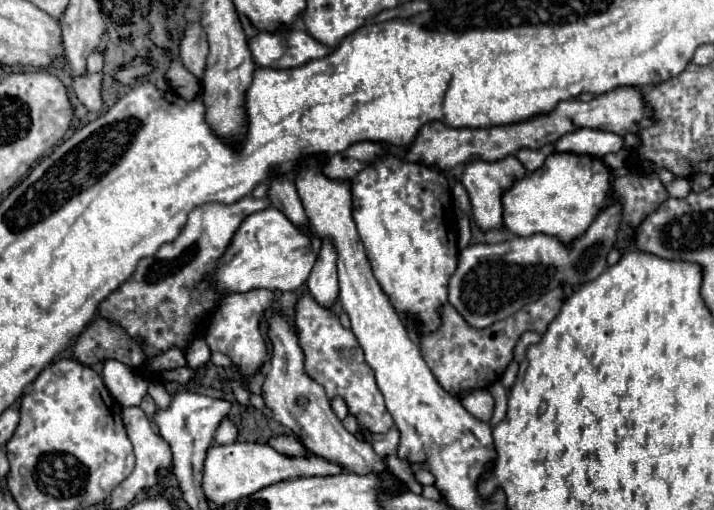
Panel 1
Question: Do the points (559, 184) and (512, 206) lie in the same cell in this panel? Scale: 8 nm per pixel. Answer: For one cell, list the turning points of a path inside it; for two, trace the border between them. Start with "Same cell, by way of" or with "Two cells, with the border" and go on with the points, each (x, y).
Same cell, by way of (534, 195)

